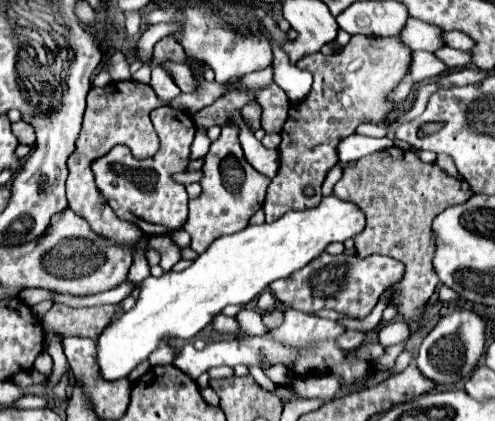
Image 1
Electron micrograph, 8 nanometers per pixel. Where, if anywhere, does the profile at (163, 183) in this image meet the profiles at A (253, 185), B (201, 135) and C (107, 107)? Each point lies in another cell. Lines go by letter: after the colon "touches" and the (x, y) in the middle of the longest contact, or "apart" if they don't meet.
A: touches (187, 213)
B: touches (192, 142)
C: touches (135, 158)

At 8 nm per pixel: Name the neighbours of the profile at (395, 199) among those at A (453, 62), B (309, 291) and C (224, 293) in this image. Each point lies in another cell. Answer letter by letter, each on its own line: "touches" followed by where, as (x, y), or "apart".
A: apart
B: touches (387, 256)
C: touches (357, 206)

